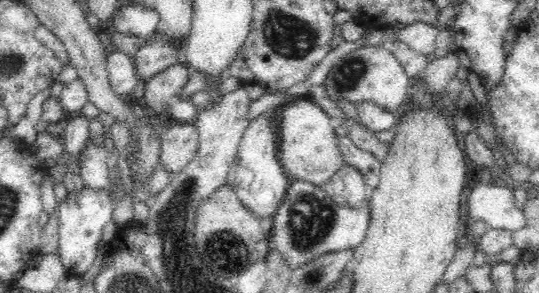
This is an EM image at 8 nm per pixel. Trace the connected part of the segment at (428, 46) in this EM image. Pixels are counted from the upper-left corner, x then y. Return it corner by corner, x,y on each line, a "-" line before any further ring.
416,22
398,27
396,40
402,41
416,52
428,56
428,54
436,52
436,38
438,38
439,32
436,25

